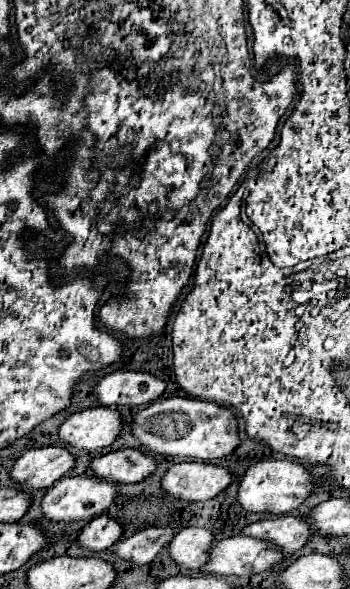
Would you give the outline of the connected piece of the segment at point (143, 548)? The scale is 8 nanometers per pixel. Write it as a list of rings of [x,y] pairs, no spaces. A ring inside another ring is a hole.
[[[148,527],[144,531],[134,533],[128,539],[120,539],[118,545],[114,545],[114,553],[120,559],[134,561],[134,563],[152,563],[154,557],[170,545],[178,529],[162,529],[162,527]]]

